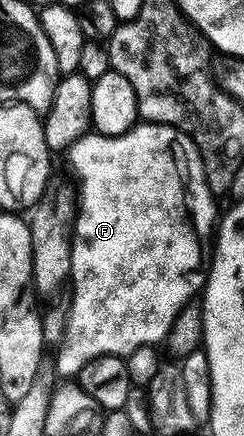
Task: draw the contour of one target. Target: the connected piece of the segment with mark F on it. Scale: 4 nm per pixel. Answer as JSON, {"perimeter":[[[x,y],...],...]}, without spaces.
{"perimeter":[[[143,122],[132,126],[116,138],[88,132],[84,138],[72,144],[69,157],[71,157],[71,166],[79,177],[75,229],[71,235],[71,277],[69,279],[71,311],[67,331],[62,342],[58,343],[57,350],[60,350],[65,357],[72,358],[75,361],[74,365],[80,367],[97,356],[106,354],[126,356],[132,354],[137,348],[155,346],[166,339],[173,320],[177,320],[177,312],[181,312],[181,308],[185,308],[185,304],[192,301],[202,291],[207,281],[205,263],[208,261],[209,251],[213,246],[213,227],[217,222],[217,214],[215,218],[216,199],[205,180],[199,150],[187,134],[183,134],[172,126],[163,126],[160,122]]]}

